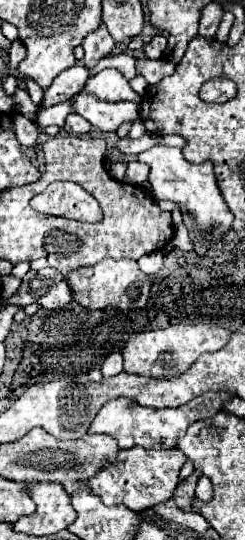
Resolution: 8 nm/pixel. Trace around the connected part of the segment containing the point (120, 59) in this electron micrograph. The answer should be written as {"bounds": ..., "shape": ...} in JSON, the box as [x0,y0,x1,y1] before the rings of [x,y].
{"bounds":[89,55,137,79],"shape":[[[107,55],[107,57],[102,58],[102,66],[95,65],[89,71],[91,71],[91,77],[93,77],[93,75],[97,75],[103,69],[113,67],[123,71],[123,75],[127,79],[133,79],[137,75],[135,62],[136,59],[128,55]]]}

